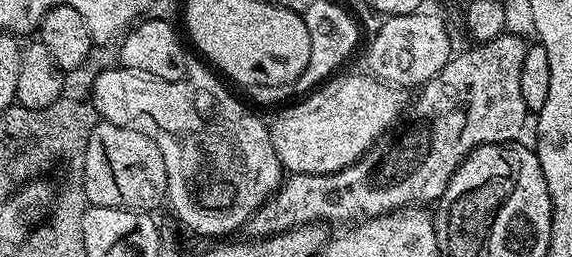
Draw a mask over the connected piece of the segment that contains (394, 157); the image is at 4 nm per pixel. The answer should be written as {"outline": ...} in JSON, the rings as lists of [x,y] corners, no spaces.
{"outline":[[[506,31],[498,35],[495,39],[488,41],[486,45],[476,44],[474,47],[469,47],[466,53],[458,52],[456,55],[450,57],[449,62],[443,67],[443,71],[439,71],[439,75],[435,75],[425,85],[420,86],[417,98],[408,102],[407,108],[403,116],[398,120],[397,124],[393,126],[389,132],[380,137],[365,154],[360,157],[355,163],[351,163],[345,169],[341,169],[337,173],[324,173],[323,175],[311,175],[310,173],[294,173],[286,176],[282,180],[280,189],[269,198],[265,204],[255,210],[250,216],[248,221],[245,222],[243,229],[250,238],[258,239],[264,237],[275,236],[276,233],[287,232],[297,225],[311,224],[313,222],[329,223],[333,221],[349,221],[345,223],[357,223],[362,218],[368,219],[371,217],[381,217],[385,213],[396,213],[399,209],[407,209],[410,207],[421,207],[426,203],[436,203],[443,191],[447,187],[447,183],[451,179],[451,175],[459,167],[459,163],[463,158],[469,154],[473,149],[478,149],[481,145],[504,145],[506,143],[513,143],[518,140],[517,137],[525,129],[525,117],[527,118],[527,110],[523,103],[523,94],[519,87],[519,74],[523,71],[523,55],[527,55],[529,45],[517,33]]]}

